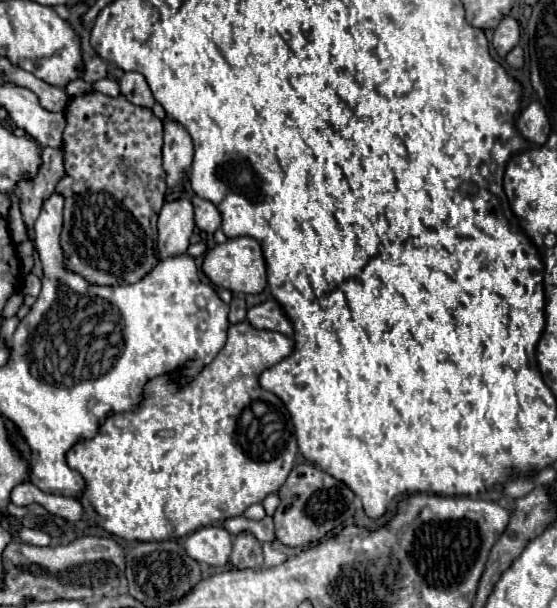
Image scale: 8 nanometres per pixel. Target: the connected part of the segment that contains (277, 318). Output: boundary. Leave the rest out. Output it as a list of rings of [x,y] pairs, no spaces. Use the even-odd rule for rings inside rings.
[[[267,300],[259,306],[253,306],[247,310],[247,322],[255,328],[263,328],[263,330],[275,330],[287,338],[293,336],[293,326],[287,320],[287,316],[283,314],[281,306],[275,300]]]

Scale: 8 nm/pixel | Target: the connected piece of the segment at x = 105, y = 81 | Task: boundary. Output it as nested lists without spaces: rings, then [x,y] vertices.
[[[101,78],[97,82],[91,84],[95,92],[101,92],[101,94],[107,94],[107,96],[117,96],[119,94],[119,84],[111,78]]]

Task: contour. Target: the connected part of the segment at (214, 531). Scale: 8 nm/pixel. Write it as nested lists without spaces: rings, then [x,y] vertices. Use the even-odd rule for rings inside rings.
[[[205,526],[191,532],[183,540],[185,552],[193,556],[193,560],[209,566],[225,566],[231,554],[233,538],[223,526]]]

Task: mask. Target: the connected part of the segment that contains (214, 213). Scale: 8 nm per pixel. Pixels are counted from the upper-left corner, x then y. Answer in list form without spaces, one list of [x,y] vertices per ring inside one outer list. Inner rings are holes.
[[[191,196],[191,204],[193,204],[193,218],[197,228],[207,234],[213,234],[221,226],[219,210],[209,200],[203,200],[199,196]]]

